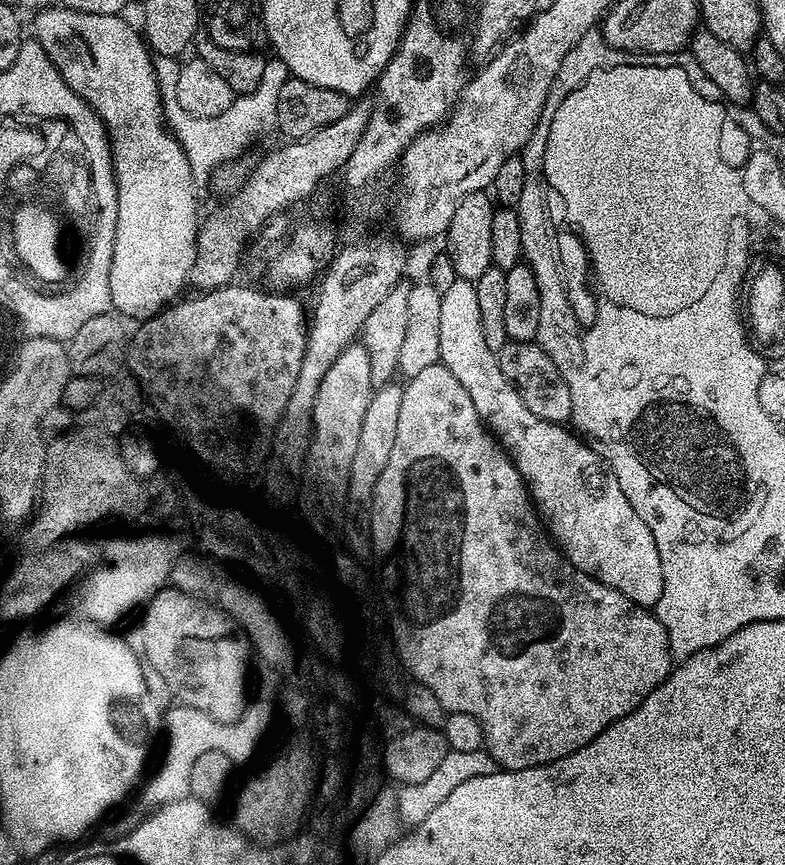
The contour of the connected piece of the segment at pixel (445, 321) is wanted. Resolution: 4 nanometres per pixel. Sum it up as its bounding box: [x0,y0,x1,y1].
[438,278,662,610]

